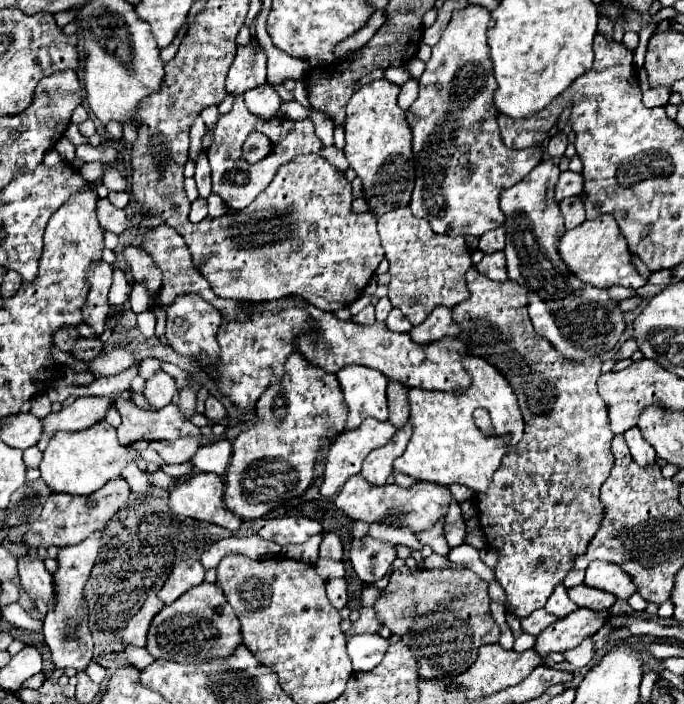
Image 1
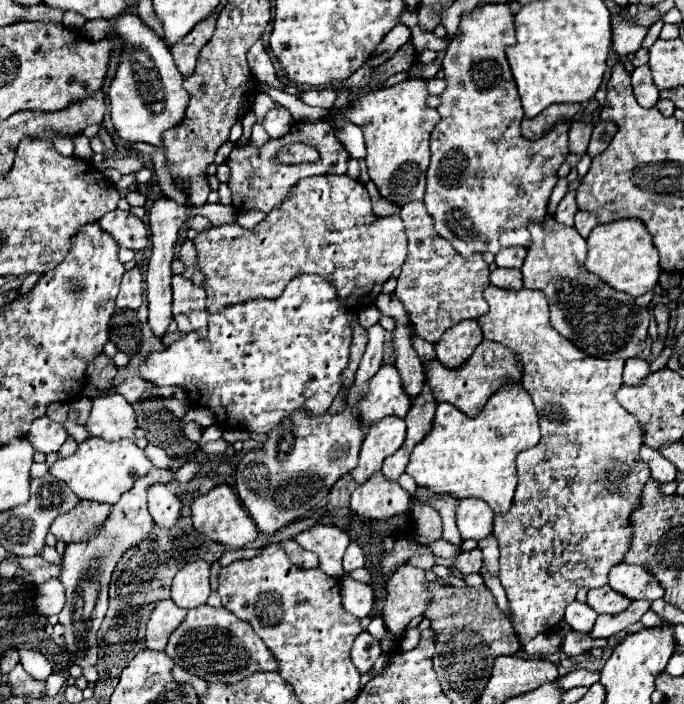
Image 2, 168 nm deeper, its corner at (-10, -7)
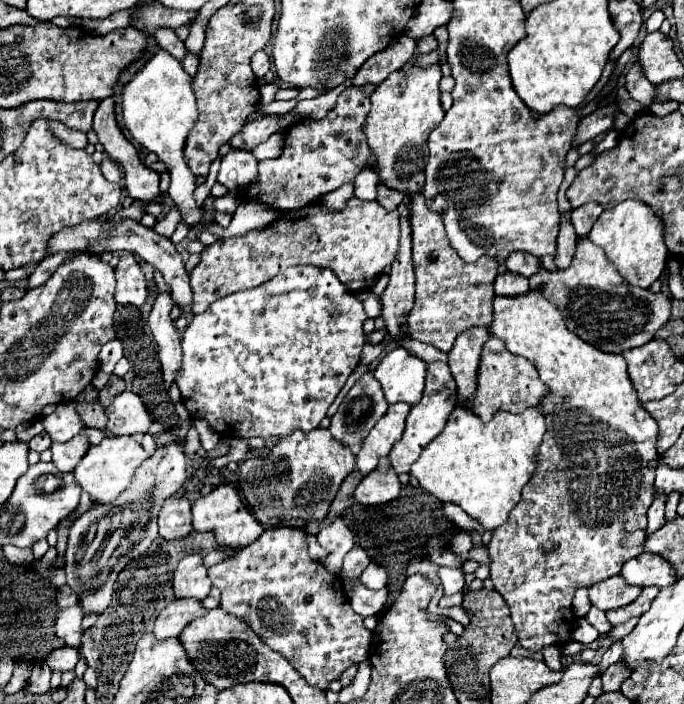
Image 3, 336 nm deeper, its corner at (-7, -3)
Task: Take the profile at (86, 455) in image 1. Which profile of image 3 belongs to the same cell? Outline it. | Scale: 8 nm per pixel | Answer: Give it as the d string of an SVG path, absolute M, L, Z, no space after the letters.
M113 436L105 438L99 446L91 446L73 470L73 476L75 482L89 492L91 500L95 500L97 504L111 504L123 490L129 488L135 470L141 466L145 458L149 458L147 452L139 442L135 442L133 436Z

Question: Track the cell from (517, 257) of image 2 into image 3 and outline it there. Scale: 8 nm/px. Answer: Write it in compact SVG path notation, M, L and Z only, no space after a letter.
M513 252L507 262L505 262L507 270L525 278L531 278L533 274L537 274L537 270L541 268L541 260L533 258L531 254L523 254L523 252Z

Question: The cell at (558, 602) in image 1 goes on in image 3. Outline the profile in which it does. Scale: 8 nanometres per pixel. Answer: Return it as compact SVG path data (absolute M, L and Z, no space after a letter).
M595 606L589 610L589 614L587 614L585 618L587 618L587 622L593 624L601 634L607 634L607 632L613 628L613 626L609 624L609 620L605 618L605 612L599 610L599 608L595 608Z

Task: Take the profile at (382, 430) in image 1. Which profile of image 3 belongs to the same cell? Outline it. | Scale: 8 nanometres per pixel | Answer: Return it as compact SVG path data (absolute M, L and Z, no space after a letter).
M391 404L385 416L373 426L357 456L357 466L363 476L373 472L377 466L377 460L381 456L387 456L393 444L401 438L409 408L411 408L409 404Z

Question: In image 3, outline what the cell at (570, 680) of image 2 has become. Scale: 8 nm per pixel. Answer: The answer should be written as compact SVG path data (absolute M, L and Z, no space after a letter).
M615 640L615 642L611 644L611 648L603 654L603 660L601 660L599 668L601 668L601 670L609 668L609 666L611 666L611 664L615 664L617 660L621 660L621 656L623 656L623 646L621 646L621 640Z

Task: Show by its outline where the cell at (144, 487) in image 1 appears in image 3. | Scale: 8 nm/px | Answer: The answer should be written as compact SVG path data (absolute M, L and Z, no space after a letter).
M169 498L159 510L159 536L163 540L181 540L191 532L191 502L187 498Z

